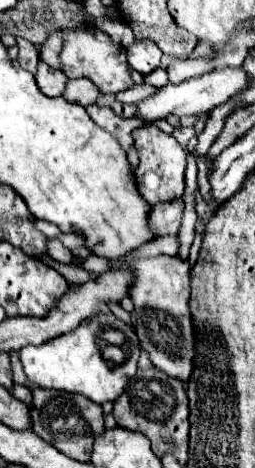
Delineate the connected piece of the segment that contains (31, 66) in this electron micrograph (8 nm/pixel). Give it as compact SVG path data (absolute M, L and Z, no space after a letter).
M17 37L17 47L19 47L19 63L23 69L29 73L37 73L37 63L39 63L39 51L31 41L25 41Z

